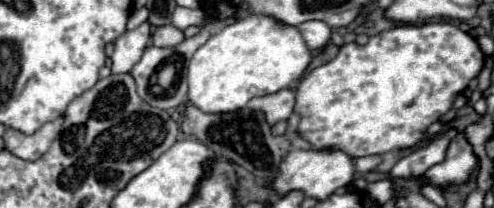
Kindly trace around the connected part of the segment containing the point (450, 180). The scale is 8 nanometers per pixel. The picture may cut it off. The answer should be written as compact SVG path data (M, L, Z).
M457 134L447 148L447 158L441 164L435 164L425 172L425 178L433 186L463 184L469 180L469 174L477 166L477 156L473 154L471 144L465 134Z

